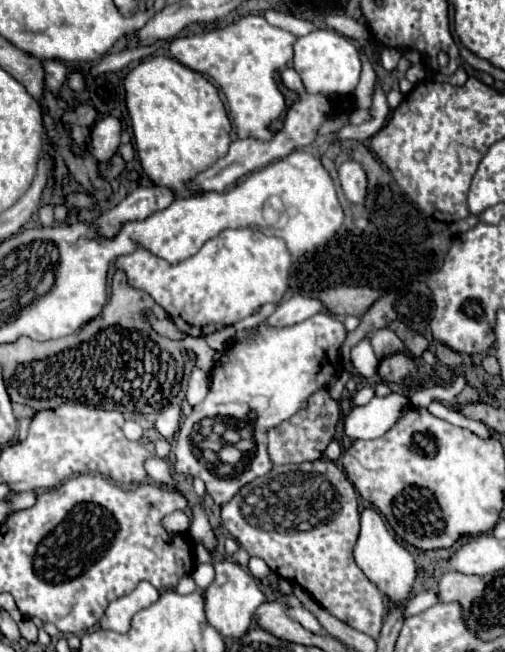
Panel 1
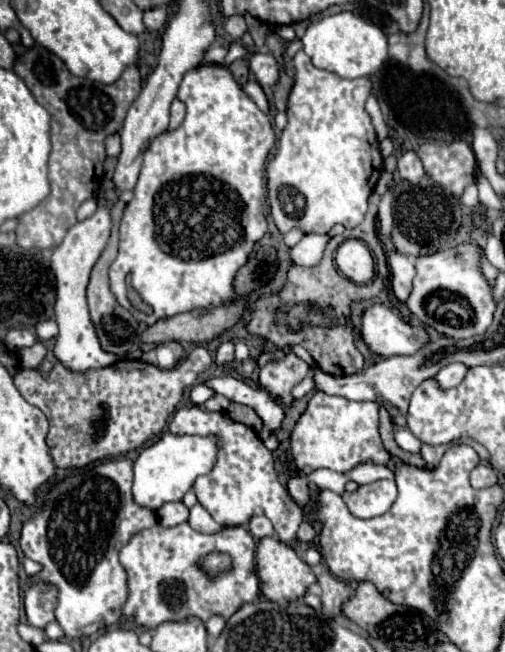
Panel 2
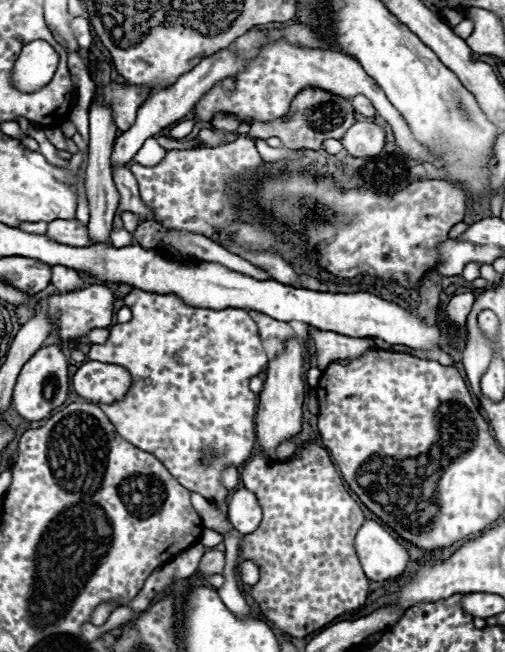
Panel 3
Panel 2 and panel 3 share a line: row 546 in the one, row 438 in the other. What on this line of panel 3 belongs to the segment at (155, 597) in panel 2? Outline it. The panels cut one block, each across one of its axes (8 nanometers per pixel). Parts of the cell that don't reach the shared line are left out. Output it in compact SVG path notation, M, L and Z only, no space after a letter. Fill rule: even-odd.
M138 288L124 298L124 304L132 310L132 320L112 326L108 340L104 344L91 345L87 356L90 360L124 366L132 376L132 386L122 400L96 406L104 410L126 442L154 454L184 488L202 494L218 506L226 506L230 492L220 482L222 472L228 466L242 468L252 456L256 442L254 416L258 396L248 384L252 376L262 374L268 366L256 322L242 308L196 308L184 304L176 294L156 294ZM208 448L218 450L218 460L202 464L200 458Z

